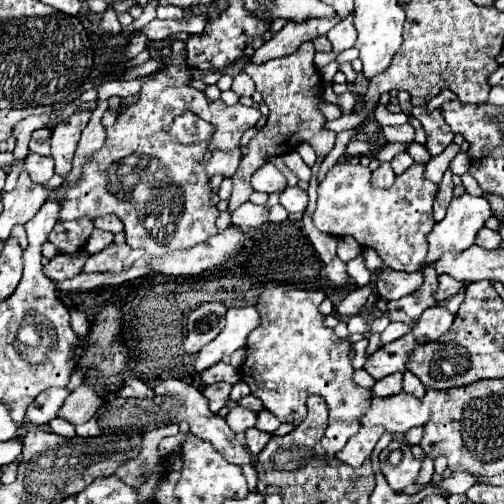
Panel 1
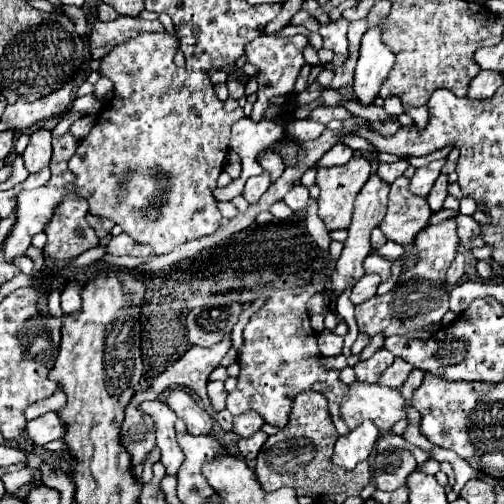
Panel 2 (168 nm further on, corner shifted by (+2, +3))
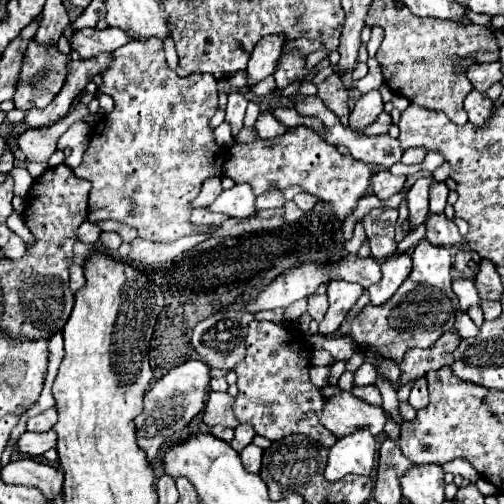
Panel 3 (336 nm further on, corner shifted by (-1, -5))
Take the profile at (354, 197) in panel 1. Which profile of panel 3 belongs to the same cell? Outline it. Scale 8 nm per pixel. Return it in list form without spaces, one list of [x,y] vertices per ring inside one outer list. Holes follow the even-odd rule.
[[[296,126],[288,128],[282,136],[272,140],[256,140],[250,144],[234,144],[228,150],[228,160],[224,164],[224,176],[232,178],[236,184],[250,184],[254,194],[260,196],[272,188],[284,190],[288,186],[300,186],[308,194],[318,196],[328,202],[340,220],[344,220],[364,196],[372,173],[363,162],[354,160],[350,154],[342,156],[334,146],[326,144],[322,136],[314,130]]]

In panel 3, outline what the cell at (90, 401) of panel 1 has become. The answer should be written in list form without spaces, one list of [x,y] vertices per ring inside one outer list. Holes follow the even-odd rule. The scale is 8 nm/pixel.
[[[24,432],[16,442],[14,450],[28,456],[42,456],[46,450],[56,446],[56,432]]]

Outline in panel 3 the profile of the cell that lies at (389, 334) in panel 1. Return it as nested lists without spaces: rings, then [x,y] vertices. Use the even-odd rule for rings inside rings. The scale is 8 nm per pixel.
[[[364,362],[354,372],[354,386],[370,386],[376,382],[376,368],[370,362]]]

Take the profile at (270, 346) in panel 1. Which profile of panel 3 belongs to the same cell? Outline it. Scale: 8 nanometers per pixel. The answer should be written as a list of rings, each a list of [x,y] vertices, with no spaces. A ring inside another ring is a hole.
[[[254,320],[246,334],[246,356],[234,368],[240,390],[234,404],[238,420],[252,424],[256,434],[268,438],[270,442],[282,440],[290,434],[306,434],[330,448],[336,442],[336,436],[326,432],[326,428],[318,422],[326,398],[322,398],[320,390],[310,382],[308,368],[310,344],[302,332],[274,322]]]

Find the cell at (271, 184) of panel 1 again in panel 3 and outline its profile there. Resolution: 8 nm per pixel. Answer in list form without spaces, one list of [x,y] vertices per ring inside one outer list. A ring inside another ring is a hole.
[[[236,184],[230,190],[224,190],[206,210],[210,212],[220,212],[226,216],[236,216],[236,218],[248,218],[254,216],[254,192],[250,192],[248,184]]]

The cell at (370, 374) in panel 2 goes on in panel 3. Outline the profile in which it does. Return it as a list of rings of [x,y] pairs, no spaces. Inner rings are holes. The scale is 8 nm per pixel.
[[[366,386],[366,388],[352,388],[352,394],[358,396],[360,400],[374,404],[374,406],[382,406],[382,396],[380,390],[376,386]]]

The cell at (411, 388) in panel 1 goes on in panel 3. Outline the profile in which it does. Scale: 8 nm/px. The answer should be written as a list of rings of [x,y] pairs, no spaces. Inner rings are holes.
[[[420,378],[420,380],[416,380],[414,382],[414,386],[412,386],[412,392],[410,392],[410,406],[414,408],[414,410],[422,410],[422,408],[426,408],[428,406],[428,386],[426,386],[426,378]]]

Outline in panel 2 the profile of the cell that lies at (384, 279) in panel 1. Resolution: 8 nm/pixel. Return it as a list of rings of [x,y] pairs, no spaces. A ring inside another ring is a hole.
[[[373,252],[365,260],[365,272],[375,272],[381,276],[381,282],[387,282],[391,278],[391,262]]]

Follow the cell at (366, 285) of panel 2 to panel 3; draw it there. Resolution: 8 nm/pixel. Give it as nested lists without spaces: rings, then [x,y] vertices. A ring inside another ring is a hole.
[[[408,252],[394,254],[388,260],[382,262],[382,280],[368,288],[370,302],[372,304],[384,304],[388,298],[394,296],[394,292],[400,288],[400,284],[408,278],[412,270],[412,258]]]

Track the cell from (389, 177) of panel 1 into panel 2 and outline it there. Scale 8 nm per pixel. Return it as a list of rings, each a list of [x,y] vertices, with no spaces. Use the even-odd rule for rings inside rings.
[[[371,174],[367,184],[361,188],[359,196],[357,196],[357,202],[355,202],[355,216],[353,216],[353,222],[349,226],[349,238],[343,246],[343,254],[341,258],[337,260],[337,266],[335,266],[335,272],[333,272],[333,290],[335,294],[339,296],[347,282],[353,278],[353,280],[359,280],[359,276],[365,274],[363,270],[363,260],[371,254],[371,244],[369,244],[369,236],[371,236],[371,230],[379,224],[379,220],[383,220],[383,212],[387,210],[387,194],[389,194],[389,184],[385,180],[379,178],[379,174]]]

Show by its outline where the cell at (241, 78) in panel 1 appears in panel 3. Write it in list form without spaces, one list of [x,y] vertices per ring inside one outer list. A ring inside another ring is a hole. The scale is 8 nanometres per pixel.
[[[232,92],[228,94],[228,106],[226,106],[226,122],[230,124],[232,128],[232,136],[236,138],[240,134],[240,130],[244,128],[244,112],[246,112],[246,106],[248,106],[248,100],[238,94],[238,92]]]

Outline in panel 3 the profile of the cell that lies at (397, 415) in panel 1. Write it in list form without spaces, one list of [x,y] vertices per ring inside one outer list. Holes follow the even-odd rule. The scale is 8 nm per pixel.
[[[340,392],[328,398],[320,414],[320,424],[336,438],[356,432],[358,428],[368,428],[376,436],[382,432],[386,420],[388,418],[380,406],[362,404],[362,400],[350,392]]]

